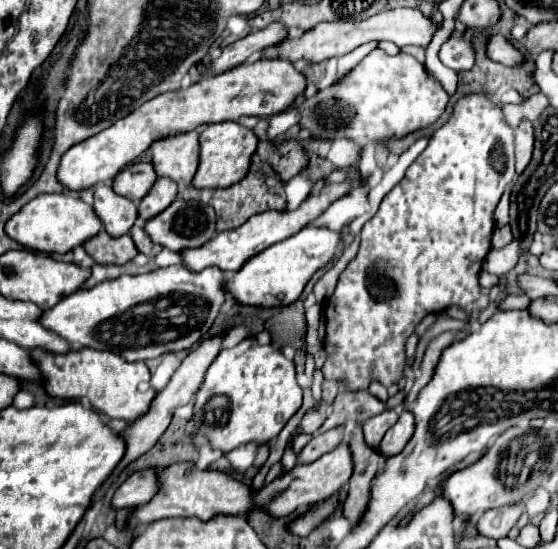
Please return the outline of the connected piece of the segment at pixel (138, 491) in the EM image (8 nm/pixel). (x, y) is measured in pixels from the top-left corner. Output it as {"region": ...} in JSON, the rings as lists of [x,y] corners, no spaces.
{"region":[[[155,469],[135,471],[117,487],[117,491],[111,499],[111,507],[113,509],[127,509],[127,507],[143,505],[153,497],[155,491],[157,491]]]}

